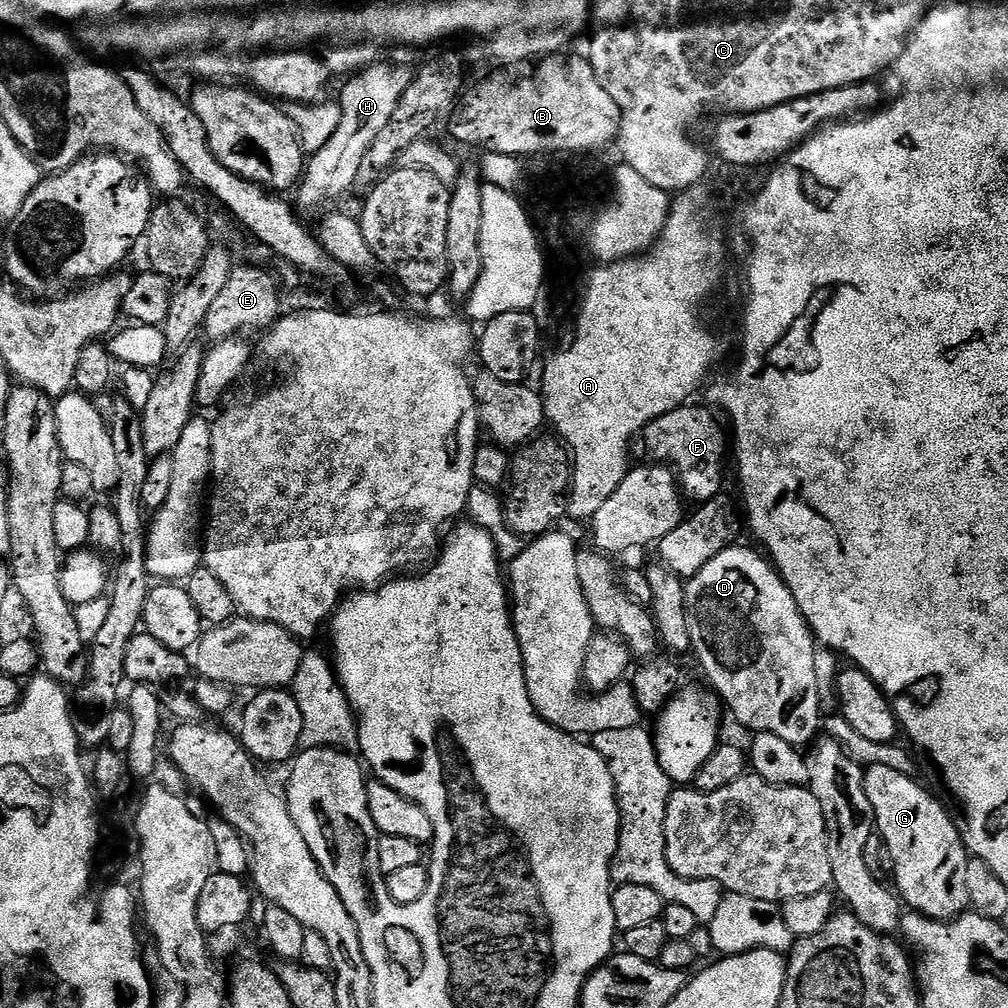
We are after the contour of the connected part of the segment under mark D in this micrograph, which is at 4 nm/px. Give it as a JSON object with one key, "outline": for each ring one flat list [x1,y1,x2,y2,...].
{"outline":[[730,546,726,550,722,550,718,554,718,558,710,558,710,562,706,562,706,566,702,566,702,570,698,570,698,574,694,574,694,578,687,581,684,593,688,599,688,625,694,641,694,656,700,659,700,664,704,667,705,674,708,675,709,682,707,681,707,683,711,689,726,705,727,711,728,708,732,711,733,718,742,727,749,728,749,733,770,732,778,734,780,738,785,738,786,742,790,742,795,748,803,749,805,746,811,745,822,732,822,711,820,709,817,675,814,670,814,656,818,641,813,636,811,628,808,627,806,618,800,613,800,607,794,594,780,577,779,572,776,571,771,559,759,551,756,553,752,548,736,547]]}

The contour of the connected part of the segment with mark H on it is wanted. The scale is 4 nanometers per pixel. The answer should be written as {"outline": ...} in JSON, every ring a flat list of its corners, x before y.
{"outline":[[374,62,345,83,349,84,345,86,344,93,338,96,341,106,338,128,330,140,307,161,302,183,298,188,301,209,304,207,308,212,316,212,323,204,328,204,355,189,355,178,361,169,362,158,371,149,374,138,385,129,386,122,393,117,409,81,409,77,404,77,396,67,384,62]]}

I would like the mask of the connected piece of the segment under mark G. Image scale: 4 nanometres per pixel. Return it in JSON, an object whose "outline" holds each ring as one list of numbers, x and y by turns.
{"outline":[[876,764,864,773,866,798,870,798,874,828,894,858,892,872,896,877,895,891,911,911,920,912,931,920,954,920,969,911,970,890,966,890,966,866,970,859,968,847,964,845,961,829,952,821,952,816,919,784,904,772,888,764]]}

